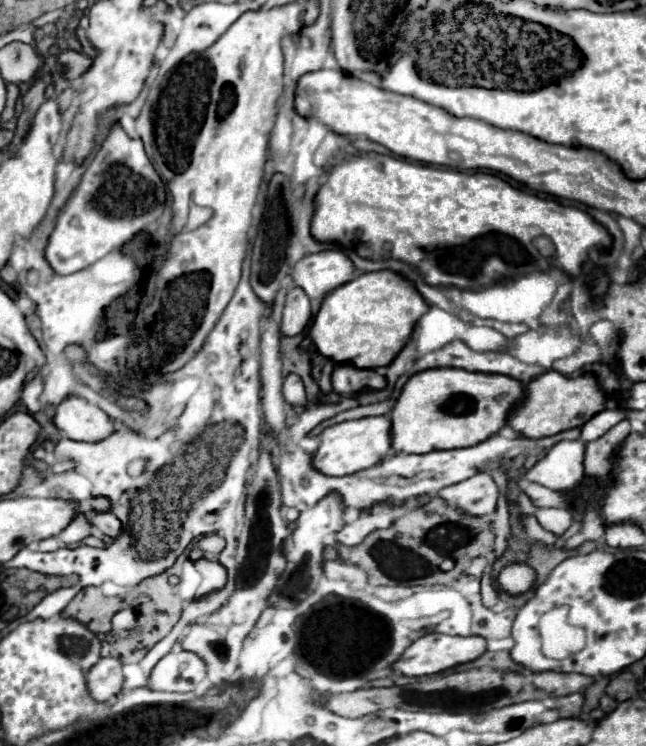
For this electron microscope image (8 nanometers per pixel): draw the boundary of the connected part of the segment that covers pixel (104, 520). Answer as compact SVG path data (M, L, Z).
M90 513L88 521L90 521L96 529L100 529L104 535L108 535L108 537L112 537L112 539L118 539L118 537L122 535L122 531L124 531L120 519L118 519L114 513Z

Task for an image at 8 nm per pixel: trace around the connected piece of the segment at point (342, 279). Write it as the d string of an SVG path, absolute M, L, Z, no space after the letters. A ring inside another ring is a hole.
M340 249L306 255L294 267L294 283L306 289L310 299L324 299L336 287L352 281L356 267Z

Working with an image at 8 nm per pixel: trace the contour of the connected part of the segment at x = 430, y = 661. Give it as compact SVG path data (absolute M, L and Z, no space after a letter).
M428 633L420 639L416 639L404 655L394 663L394 669L408 675L408 677L422 677L422 675L432 675L440 673L444 669L452 669L462 663L470 663L478 659L486 651L486 639L480 635L470 635L470 637L460 637L460 635L440 635L440 633Z

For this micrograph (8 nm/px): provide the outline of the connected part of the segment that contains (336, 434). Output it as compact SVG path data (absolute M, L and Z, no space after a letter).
M364 417L358 421L344 421L328 427L320 435L320 447L314 453L314 467L326 475L350 475L368 469L388 457L392 451L392 421L382 417Z

